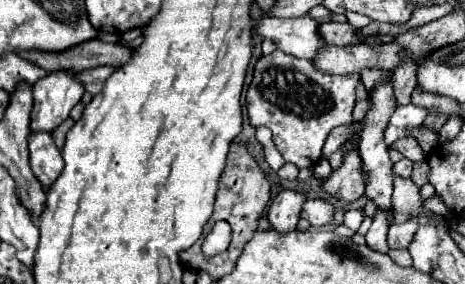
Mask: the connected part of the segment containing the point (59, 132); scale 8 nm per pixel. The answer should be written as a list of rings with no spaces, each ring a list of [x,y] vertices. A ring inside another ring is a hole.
[[[69,117],[69,119],[65,119],[65,123],[61,123],[51,135],[53,135],[53,141],[55,141],[55,145],[59,147],[59,149],[63,149],[63,143],[65,143],[65,135],[67,135],[67,131],[73,127],[73,119]]]

